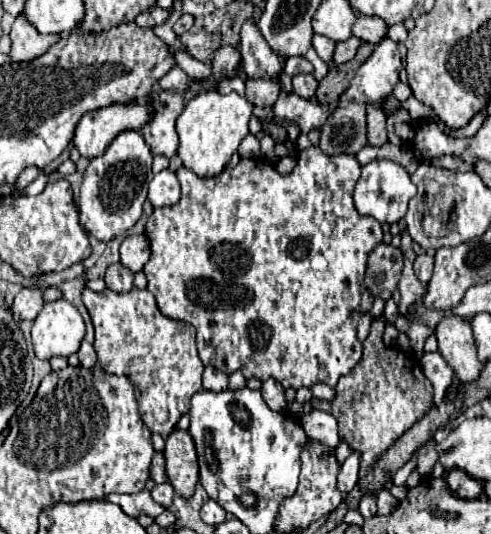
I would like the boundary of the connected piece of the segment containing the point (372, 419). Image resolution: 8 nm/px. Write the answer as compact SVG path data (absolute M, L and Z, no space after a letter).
M384 316L372 322L370 334L364 340L362 360L350 374L342 376L336 384L336 398L332 402L312 400L312 406L332 414L338 420L340 438L346 440L354 450L362 452L362 466L372 468L380 456L400 436L412 428L414 422L432 408L432 386L422 374L418 360L400 348L386 348L382 342Z

